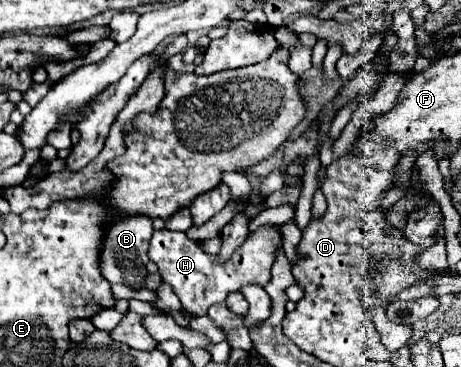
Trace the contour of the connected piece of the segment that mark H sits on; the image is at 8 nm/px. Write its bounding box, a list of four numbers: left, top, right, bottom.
[149,225,281,315]

